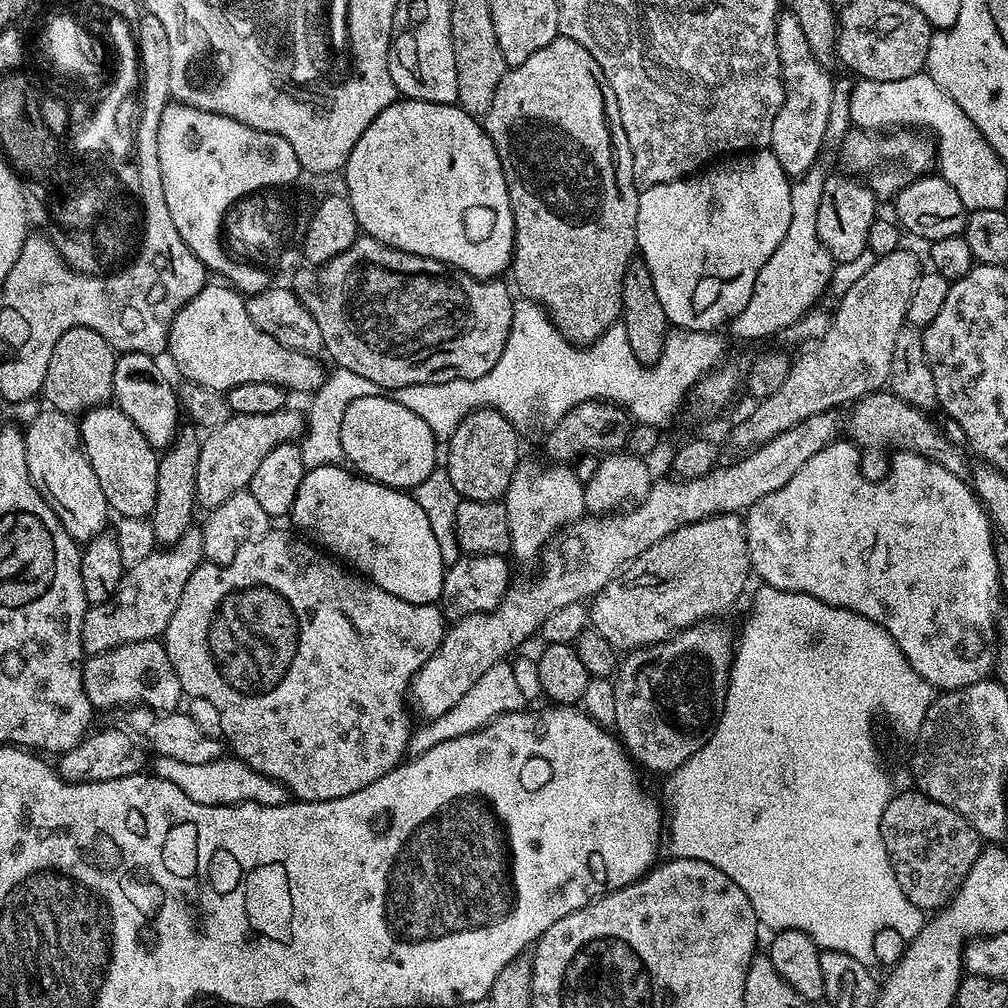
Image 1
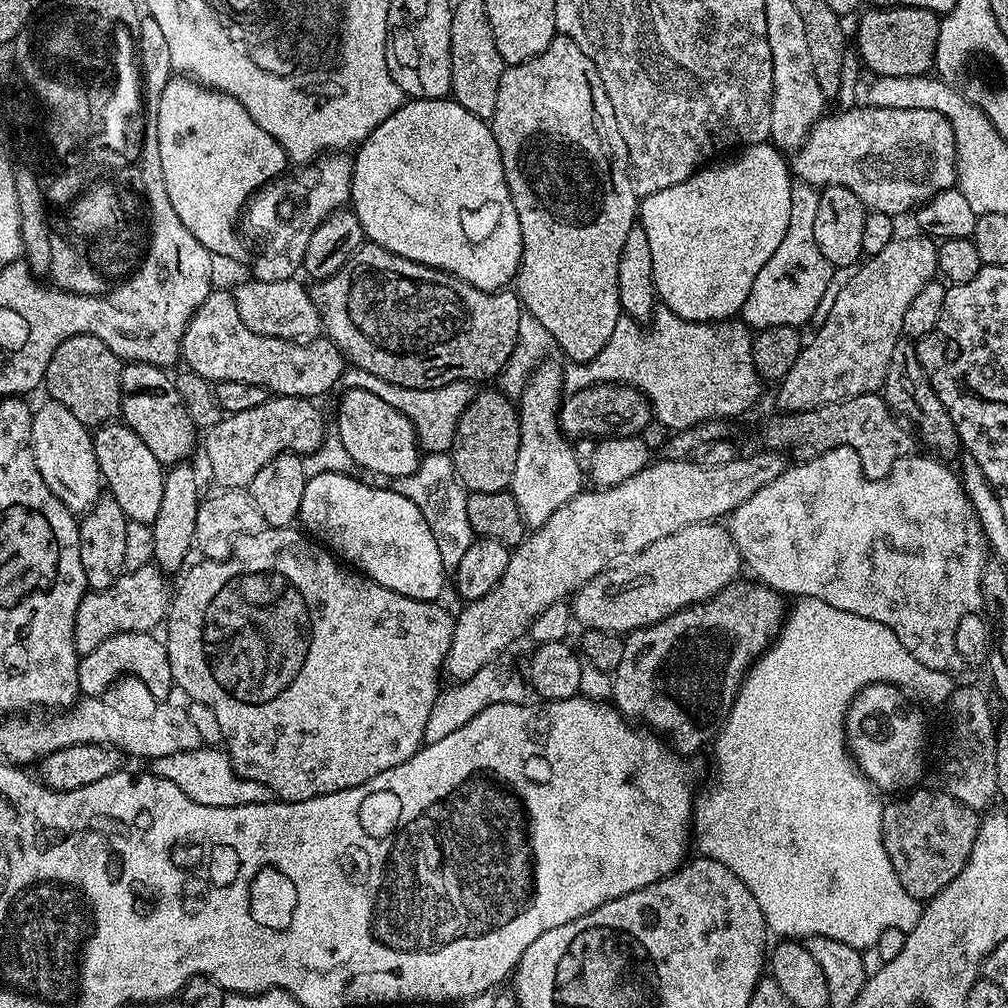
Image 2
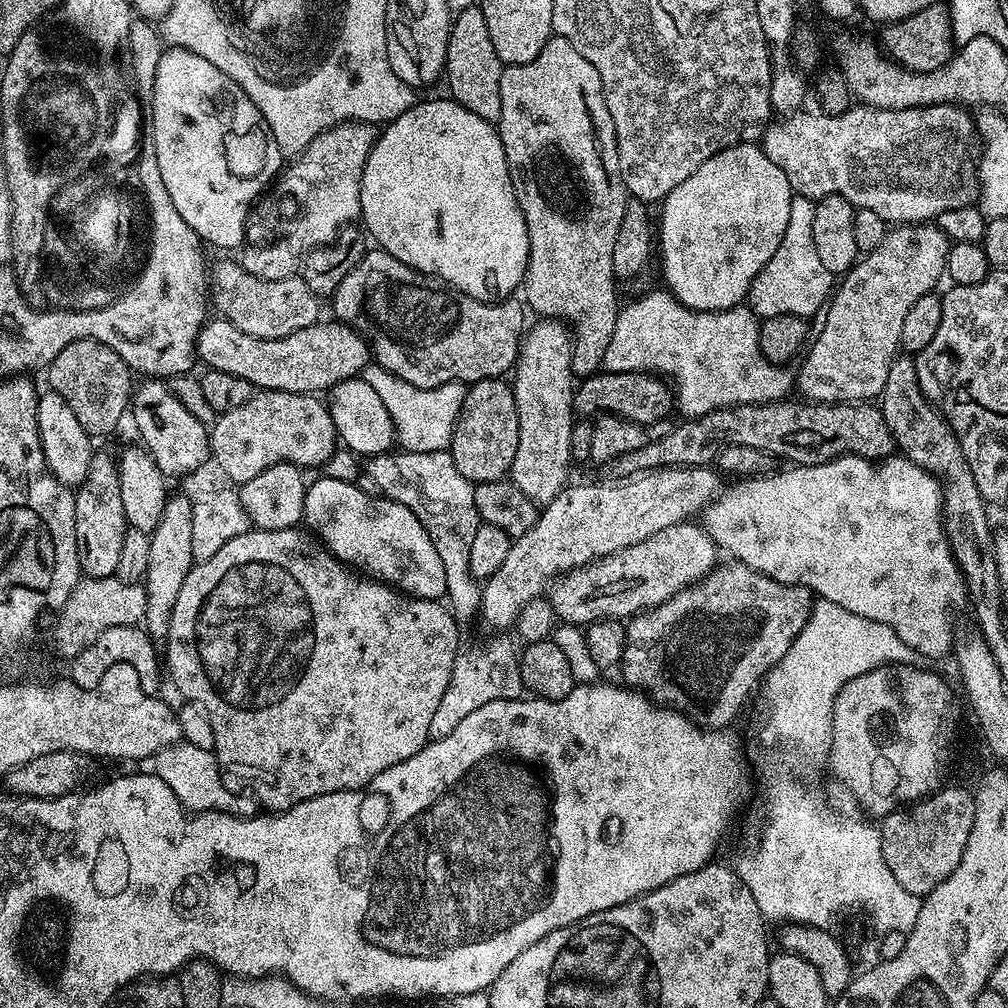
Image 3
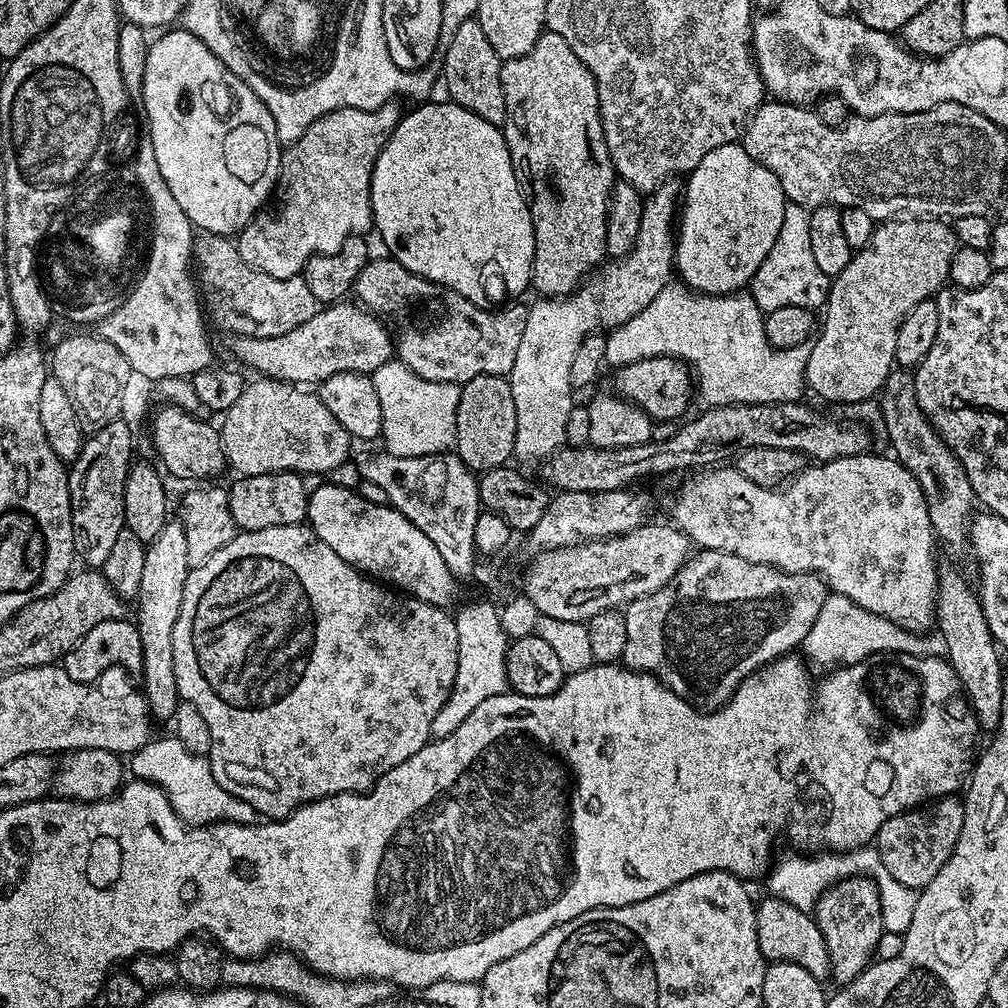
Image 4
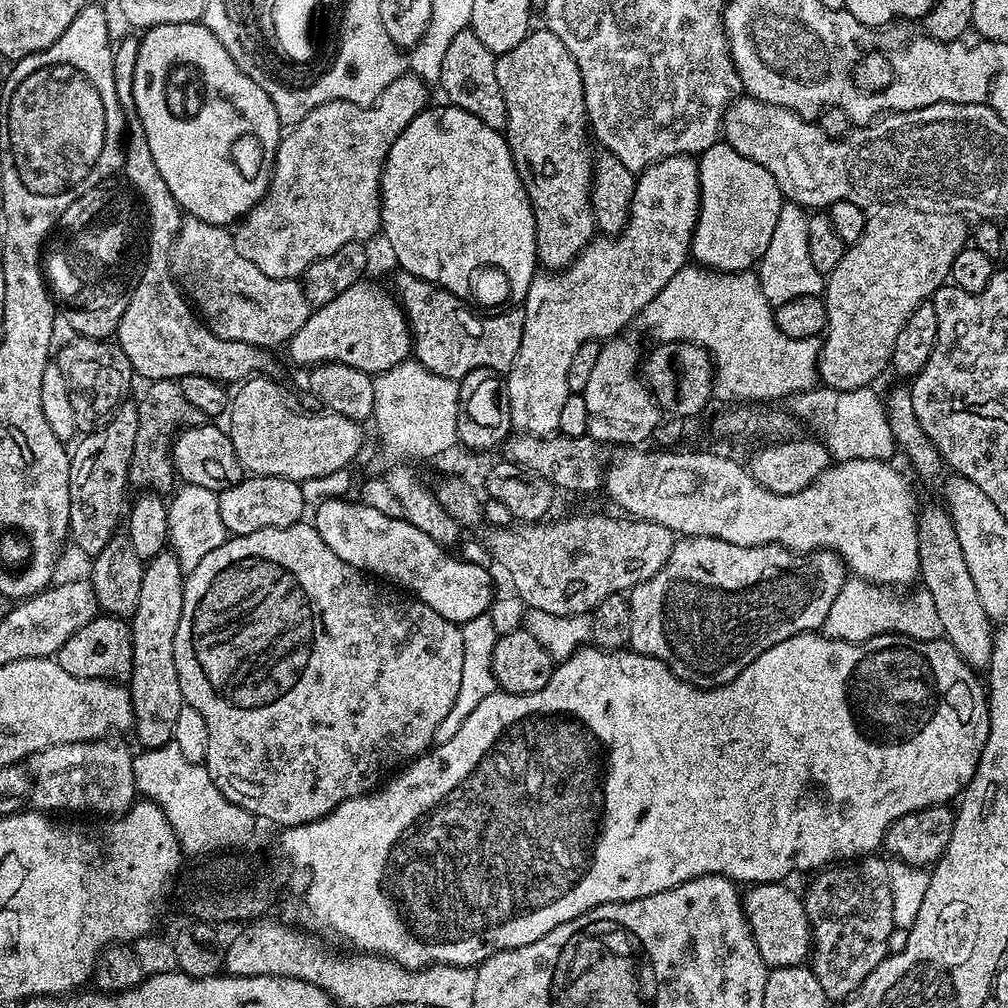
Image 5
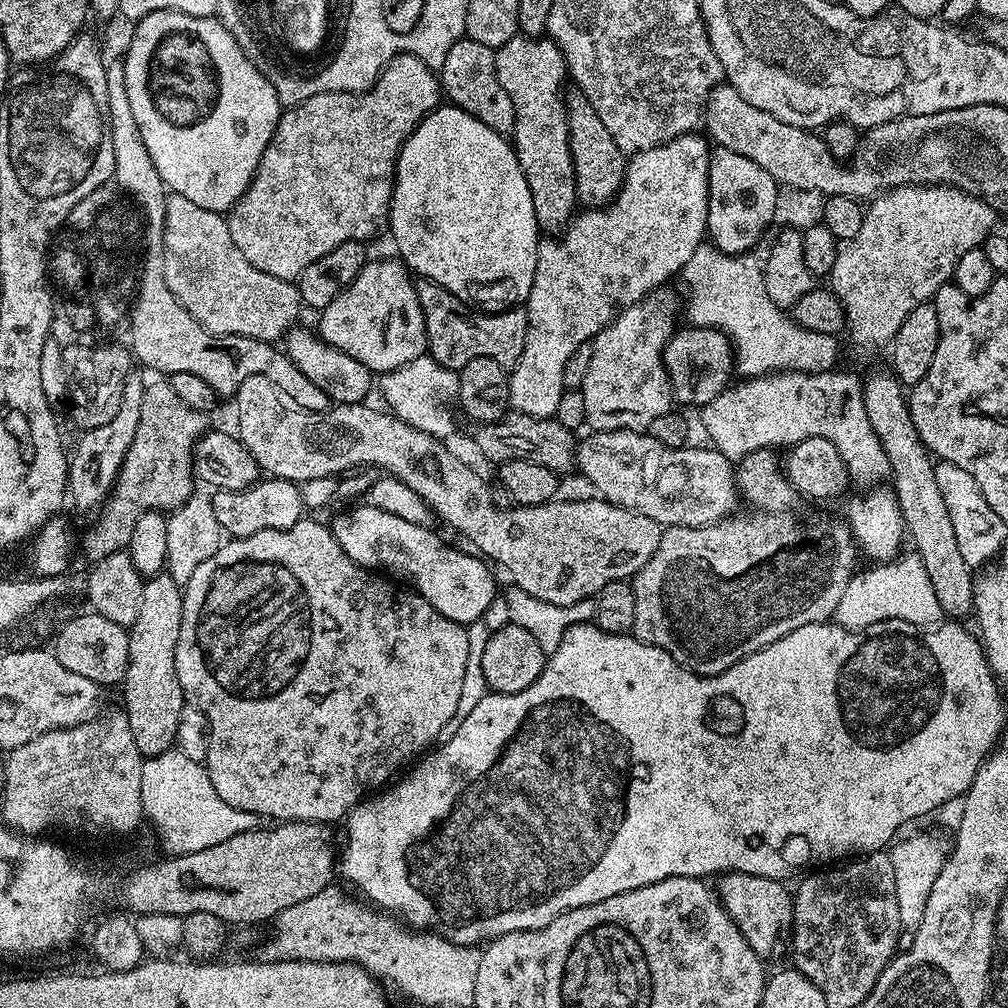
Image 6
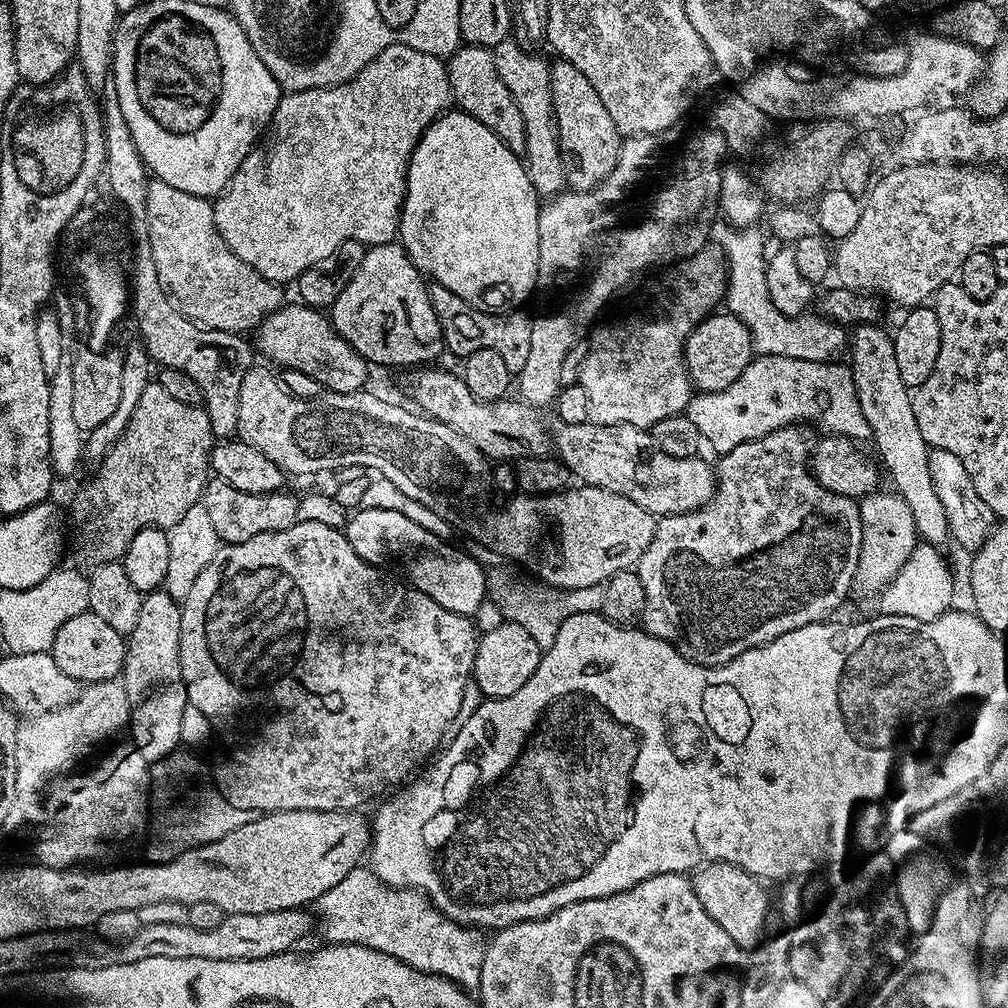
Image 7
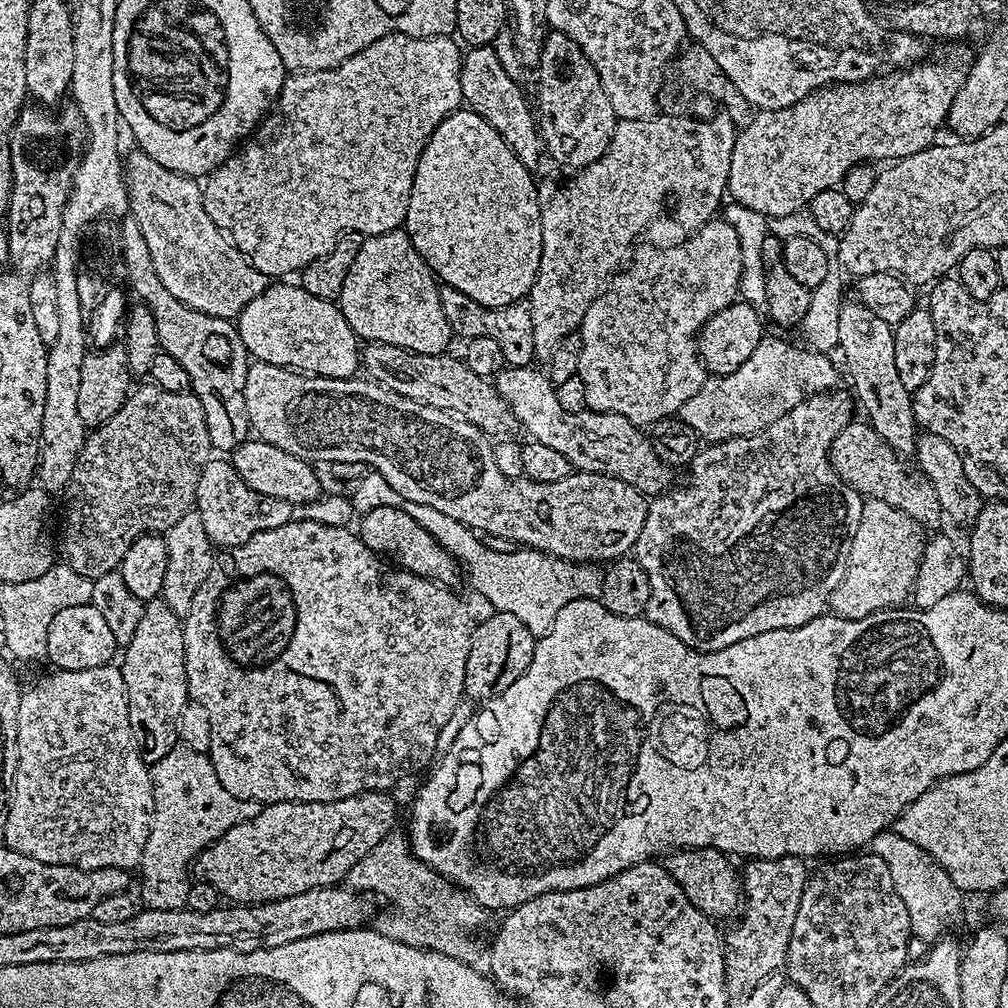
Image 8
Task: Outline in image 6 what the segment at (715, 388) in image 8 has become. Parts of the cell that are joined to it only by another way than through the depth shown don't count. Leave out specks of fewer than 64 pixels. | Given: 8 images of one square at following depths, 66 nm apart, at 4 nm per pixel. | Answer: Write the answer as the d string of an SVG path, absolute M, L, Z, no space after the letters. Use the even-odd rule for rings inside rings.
M829 370L827 372L778 372L766 376L754 376L751 378L741 379L739 382L733 383L724 389L722 394L718 394L718 398L714 398L714 402L706 402L699 409L700 424L704 427L704 432L709 436L711 447L717 452L721 452L727 460L739 462L743 456L748 456L754 450L759 448L777 449L778 444L783 446L791 446L802 442L806 438L826 438L826 442L834 442L834 446L838 450L838 454L842 454L842 462L847 466L849 473L856 472L884 472L891 473L890 458L886 458L886 450L882 448L882 442L878 438L878 434L874 432L874 426L870 424L870 417L866 414L866 402L864 401L864 385L861 377L851 376L848 372L840 372L841 370Z

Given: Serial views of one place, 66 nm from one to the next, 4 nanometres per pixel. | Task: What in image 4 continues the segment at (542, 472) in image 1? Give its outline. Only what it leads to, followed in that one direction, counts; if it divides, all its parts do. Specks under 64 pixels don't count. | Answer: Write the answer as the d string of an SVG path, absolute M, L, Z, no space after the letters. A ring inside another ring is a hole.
M669 178L659 184L653 192L647 193L642 210L642 226L638 230L638 238L631 250L633 257L648 252L648 260L652 264L665 264L668 268L608 268L602 266L591 273L575 292L563 298L536 298L528 308L526 330L522 330L522 342L518 345L518 355L514 357L514 366L506 379L514 394L514 414L518 418L516 427L515 459L547 461L565 447L566 418L570 418L570 410L574 406L574 389L570 382L570 366L574 366L574 354L578 354L578 346L588 336L601 330L611 330L620 324L630 322L638 310L646 310L654 298L666 285L673 283L676 267L676 233L678 231L678 201L682 196L681 185Z

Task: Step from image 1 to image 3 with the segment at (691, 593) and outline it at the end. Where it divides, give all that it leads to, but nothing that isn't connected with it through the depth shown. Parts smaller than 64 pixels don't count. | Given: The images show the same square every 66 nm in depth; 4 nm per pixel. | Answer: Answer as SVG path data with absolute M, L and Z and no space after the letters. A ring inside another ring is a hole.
M699 523L666 526L666 530L658 530L658 534L634 546L557 576L550 585L550 601L561 621L577 626L605 618L631 618L638 612L658 607L683 588L704 579L717 567L716 554L717 544Z

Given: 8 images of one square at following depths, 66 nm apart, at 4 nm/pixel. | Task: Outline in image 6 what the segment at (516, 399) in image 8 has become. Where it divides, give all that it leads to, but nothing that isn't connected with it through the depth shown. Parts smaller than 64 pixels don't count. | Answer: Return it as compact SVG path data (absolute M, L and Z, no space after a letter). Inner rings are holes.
M647 431L592 432L576 445L575 467L611 504L646 514L661 526L701 528L717 524L736 508L736 474L733 461L711 446L662 446Z

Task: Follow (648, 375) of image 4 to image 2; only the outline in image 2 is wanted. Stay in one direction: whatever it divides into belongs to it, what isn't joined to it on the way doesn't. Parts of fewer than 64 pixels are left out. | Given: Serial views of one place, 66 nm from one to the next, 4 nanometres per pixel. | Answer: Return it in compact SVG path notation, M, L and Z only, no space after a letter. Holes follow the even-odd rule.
M592 384L577 392L568 392L560 405L560 430L569 438L603 438L609 434L640 436L652 419L648 397L631 384Z

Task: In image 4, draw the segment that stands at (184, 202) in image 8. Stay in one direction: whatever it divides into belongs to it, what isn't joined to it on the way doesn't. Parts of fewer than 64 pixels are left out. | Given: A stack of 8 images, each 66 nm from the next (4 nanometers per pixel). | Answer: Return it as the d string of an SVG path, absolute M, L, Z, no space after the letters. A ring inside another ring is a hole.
M197 235L192 246L192 258L203 311L211 323L213 320L227 334L263 340L274 338L314 318L318 310L314 294L310 294L303 275L270 278L270 274L254 270L242 262L242 254L238 254L235 243L227 236Z

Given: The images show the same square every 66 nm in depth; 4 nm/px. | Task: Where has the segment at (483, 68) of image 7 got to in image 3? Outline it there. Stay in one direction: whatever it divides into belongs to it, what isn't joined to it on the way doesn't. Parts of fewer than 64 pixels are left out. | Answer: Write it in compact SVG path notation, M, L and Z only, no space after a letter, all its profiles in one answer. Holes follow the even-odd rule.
M480 7L467 8L455 13L449 30L448 45L446 46L444 76L448 80L451 99L456 103L466 106L470 114L478 114L478 118L499 121L502 114L502 86L500 79L504 73L498 54L494 54L494 42L490 42L490 30L486 30L486 18Z

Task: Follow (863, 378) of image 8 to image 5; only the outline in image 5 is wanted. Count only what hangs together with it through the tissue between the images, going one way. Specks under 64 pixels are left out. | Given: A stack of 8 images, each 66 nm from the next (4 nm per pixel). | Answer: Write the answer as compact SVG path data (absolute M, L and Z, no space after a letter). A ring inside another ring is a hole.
M932 504L929 508L921 507L918 512L918 548L920 550L920 575L923 591L928 592L938 610L939 621L942 622L943 639L958 650L962 659L974 670L987 669L992 658L993 621L988 619L986 610L982 610L982 598L978 598L978 590L974 586L974 578L970 578L970 569L966 567L966 558L962 554L962 545L958 542L958 534L954 534L954 522L945 507Z

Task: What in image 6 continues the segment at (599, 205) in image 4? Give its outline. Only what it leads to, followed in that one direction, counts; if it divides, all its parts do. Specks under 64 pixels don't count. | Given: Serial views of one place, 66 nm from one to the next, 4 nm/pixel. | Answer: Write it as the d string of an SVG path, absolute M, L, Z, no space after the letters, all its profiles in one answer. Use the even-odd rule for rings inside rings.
M517 34L502 47L495 49L494 66L502 90L514 102L514 126L510 133L516 157L526 174L530 198L534 198L536 222L548 234L556 234L568 227L578 208L576 175L570 154L568 137L568 105L564 76L569 75L564 55L551 38L533 38Z

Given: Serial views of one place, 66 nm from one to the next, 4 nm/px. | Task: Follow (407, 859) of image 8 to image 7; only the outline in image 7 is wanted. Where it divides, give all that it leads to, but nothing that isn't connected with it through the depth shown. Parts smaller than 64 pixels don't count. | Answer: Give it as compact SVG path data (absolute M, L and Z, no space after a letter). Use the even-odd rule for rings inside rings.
M357 866L326 894L314 901L318 928L329 944L361 944L390 954L419 972L445 976L465 990L480 987L486 936L481 929L449 920L423 892L389 887L372 873L371 867Z

